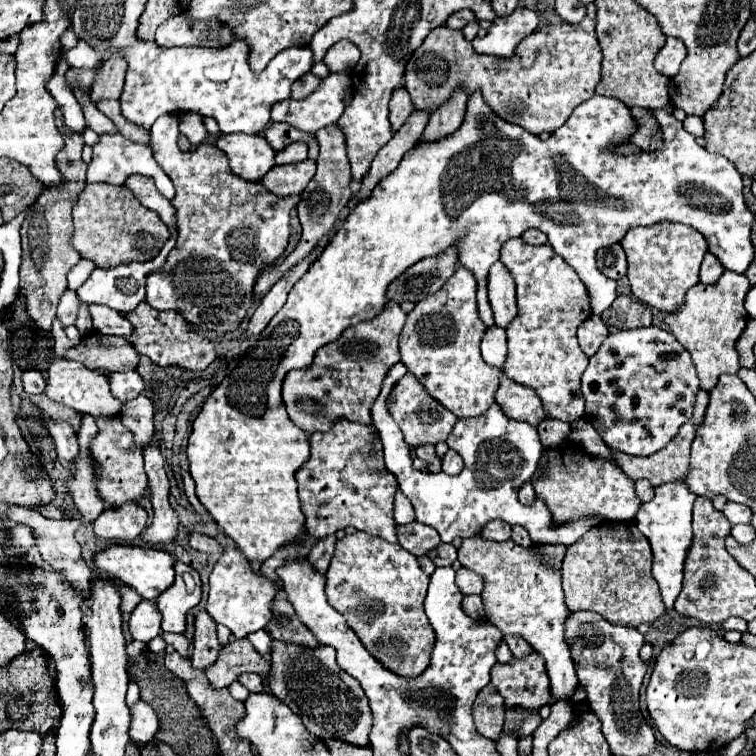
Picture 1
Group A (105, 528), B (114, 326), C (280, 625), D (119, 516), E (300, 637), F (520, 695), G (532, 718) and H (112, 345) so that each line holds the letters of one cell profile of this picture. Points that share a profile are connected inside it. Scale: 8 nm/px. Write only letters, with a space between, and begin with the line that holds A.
A D
B
C E
F
G
H

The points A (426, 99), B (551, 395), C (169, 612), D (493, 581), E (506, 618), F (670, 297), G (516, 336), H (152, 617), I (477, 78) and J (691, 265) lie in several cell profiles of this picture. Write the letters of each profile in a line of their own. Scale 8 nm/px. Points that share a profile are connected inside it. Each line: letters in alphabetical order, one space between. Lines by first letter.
A I
B G
C
D E
F J
H

